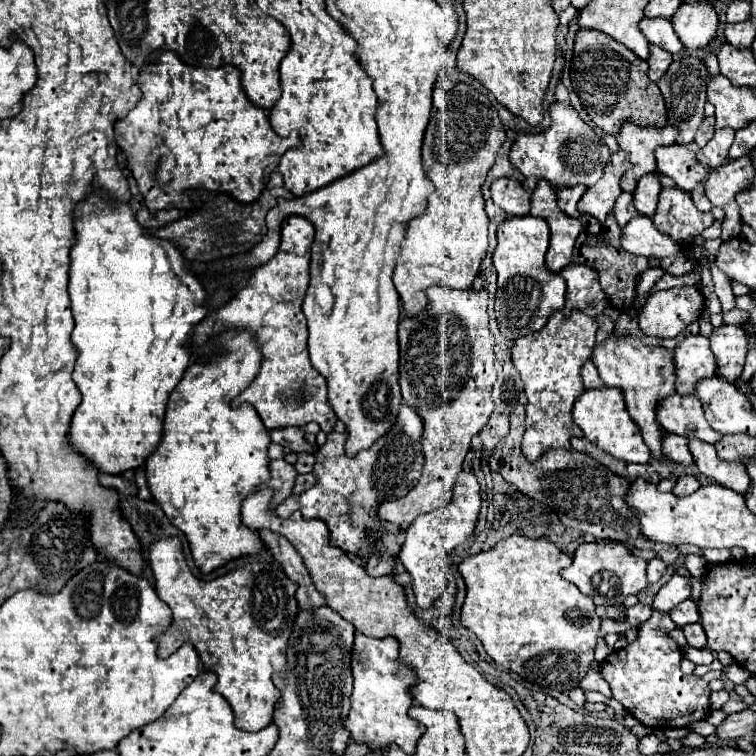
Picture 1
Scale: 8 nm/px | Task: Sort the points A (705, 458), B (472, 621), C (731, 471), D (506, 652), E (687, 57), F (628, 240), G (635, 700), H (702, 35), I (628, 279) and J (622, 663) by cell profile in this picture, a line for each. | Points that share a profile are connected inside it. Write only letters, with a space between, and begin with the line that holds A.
A C
B D
E
F
G J
H
I

